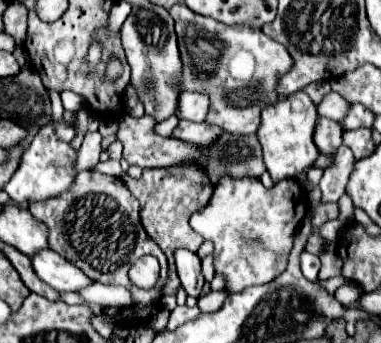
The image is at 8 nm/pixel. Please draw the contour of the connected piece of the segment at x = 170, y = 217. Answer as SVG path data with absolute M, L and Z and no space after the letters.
M172 166L172 168L144 170L140 180L132 180L132 178L122 178L122 180L126 182L128 190L140 202L140 218L142 218L144 230L168 256L170 270L168 270L168 282L166 282L164 294L176 294L180 280L178 280L176 266L174 266L174 250L188 248L188 250L196 252L200 248L200 244L204 242L204 238L200 238L200 234L196 234L190 228L188 220L192 214L200 212L208 204L214 188L210 186L208 176L196 166Z

